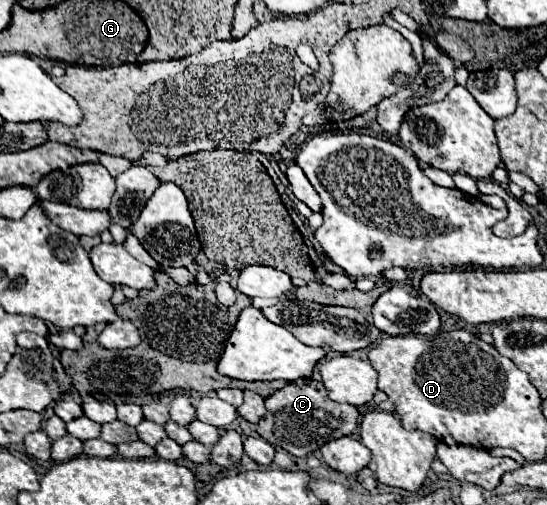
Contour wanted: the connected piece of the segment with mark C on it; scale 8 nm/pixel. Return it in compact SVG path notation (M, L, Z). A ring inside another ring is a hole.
M297 379L287 383L283 389L275 391L265 399L267 413L257 423L257 433L271 445L281 447L295 457L305 457L309 451L317 451L325 443L353 435L359 421L359 409L349 403L337 403L327 397L327 389L321 381Z

